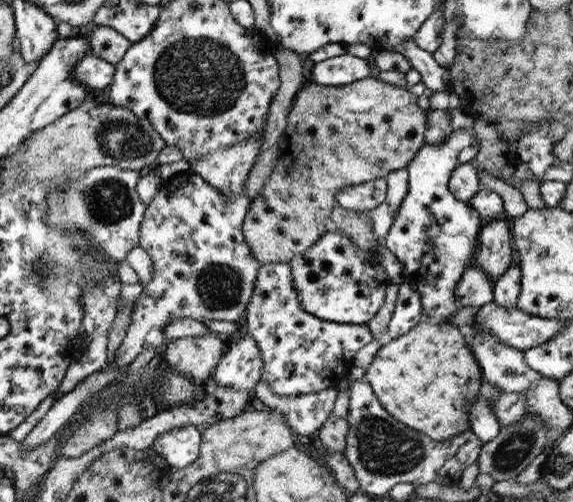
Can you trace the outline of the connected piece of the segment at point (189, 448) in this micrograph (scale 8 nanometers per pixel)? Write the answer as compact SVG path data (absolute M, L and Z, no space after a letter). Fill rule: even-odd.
M195 425L172 428L155 437L155 451L175 468L186 468L199 457L201 428Z

